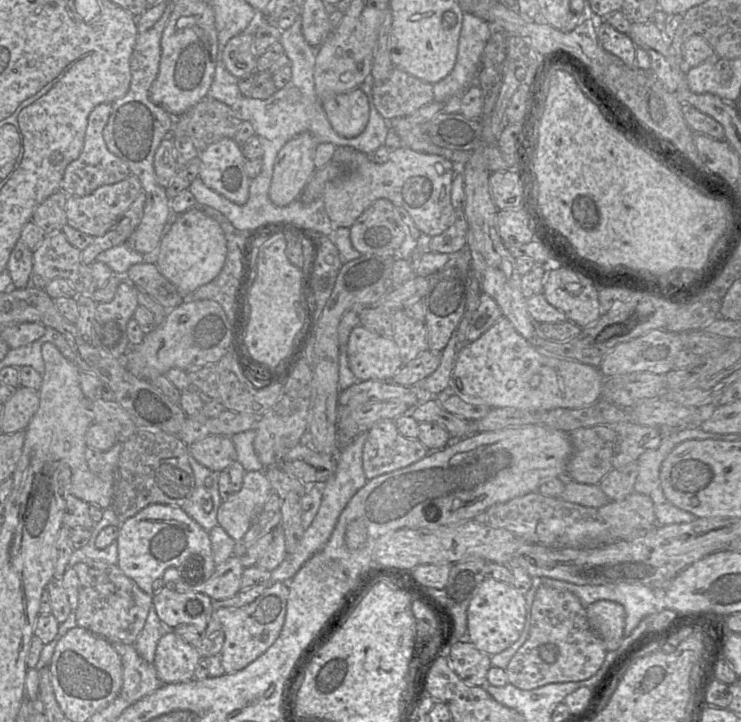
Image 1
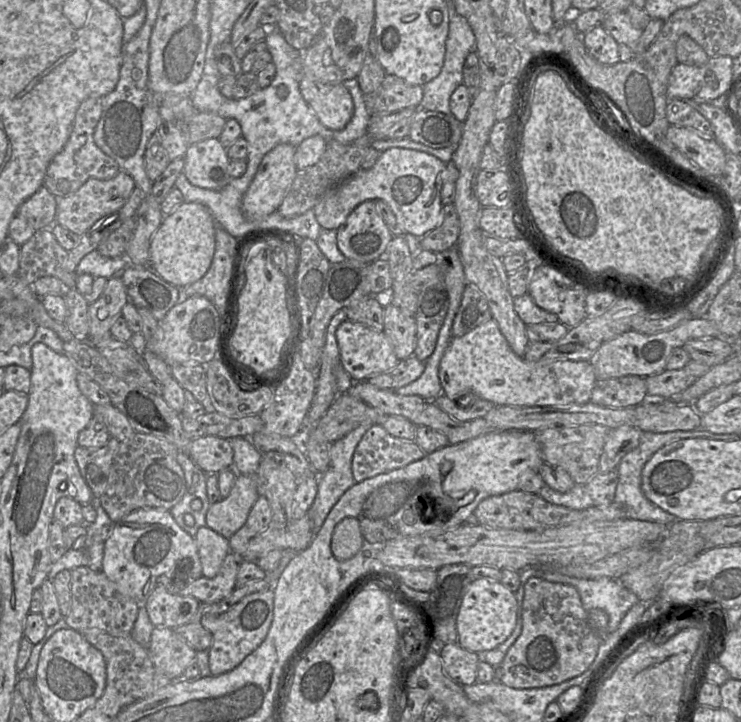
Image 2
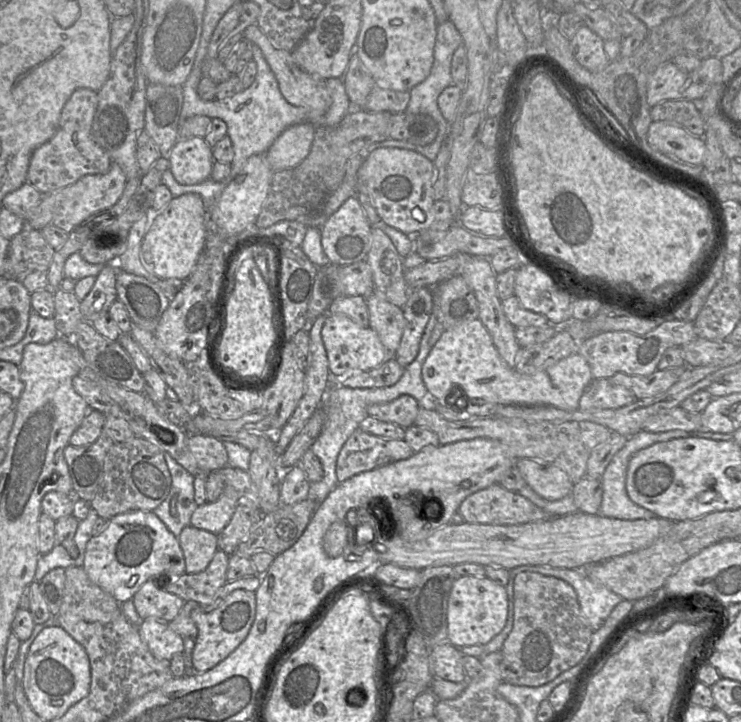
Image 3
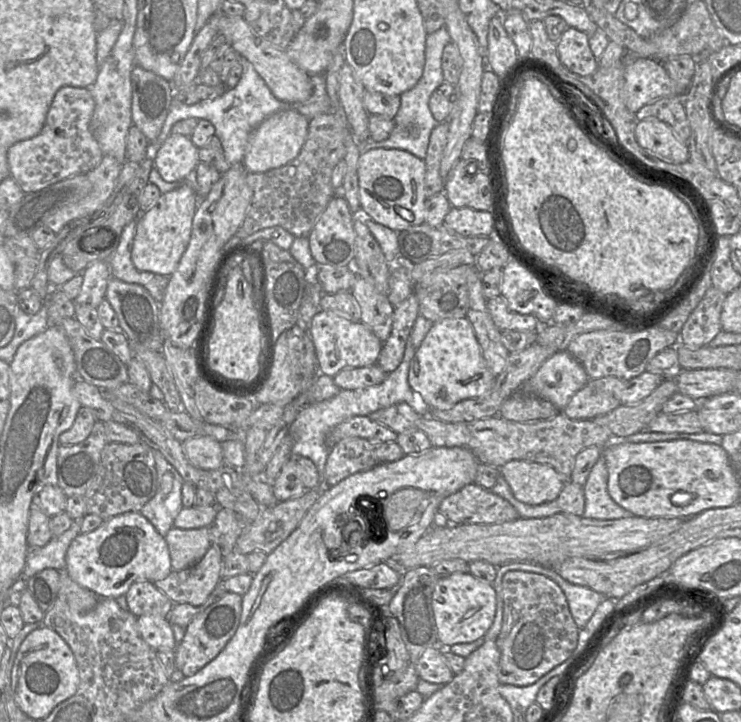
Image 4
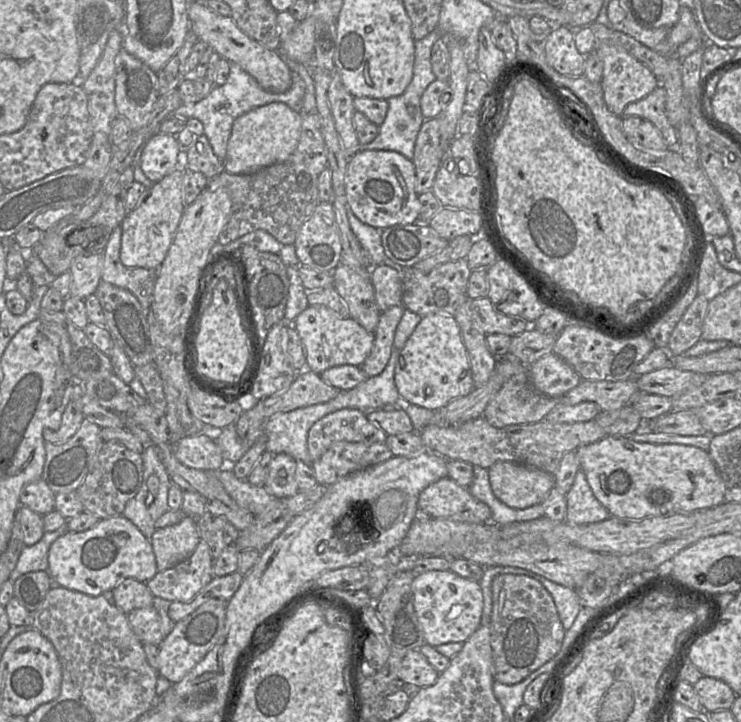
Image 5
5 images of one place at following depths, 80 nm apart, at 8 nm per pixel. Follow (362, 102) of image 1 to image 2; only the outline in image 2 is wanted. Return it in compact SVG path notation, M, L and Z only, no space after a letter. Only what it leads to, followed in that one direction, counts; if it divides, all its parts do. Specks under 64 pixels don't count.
M306 76L299 87L305 101L327 128L342 130L351 121L355 104L349 87L314 82Z

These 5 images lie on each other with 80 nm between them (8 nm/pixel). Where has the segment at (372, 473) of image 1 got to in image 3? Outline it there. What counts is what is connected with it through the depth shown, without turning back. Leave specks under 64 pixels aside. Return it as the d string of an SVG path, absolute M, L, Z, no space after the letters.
M357 429L346 440L336 461L339 483L362 472L405 460L414 454L404 440L391 440Z

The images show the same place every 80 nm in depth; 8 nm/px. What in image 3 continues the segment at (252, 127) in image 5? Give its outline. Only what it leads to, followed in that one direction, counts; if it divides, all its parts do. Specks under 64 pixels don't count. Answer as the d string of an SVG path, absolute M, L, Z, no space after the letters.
M302 122L285 129L265 152L272 170L278 171L299 165L309 154L315 126Z

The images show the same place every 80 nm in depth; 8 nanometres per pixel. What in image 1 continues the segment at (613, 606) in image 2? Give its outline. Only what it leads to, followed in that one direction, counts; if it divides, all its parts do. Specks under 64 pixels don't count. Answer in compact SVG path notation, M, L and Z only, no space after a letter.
M541 577L540 584L564 589L575 594L585 608L599 600L621 604L626 612L624 638L638 626L647 615L664 609L663 589L643 584L579 585L549 577Z

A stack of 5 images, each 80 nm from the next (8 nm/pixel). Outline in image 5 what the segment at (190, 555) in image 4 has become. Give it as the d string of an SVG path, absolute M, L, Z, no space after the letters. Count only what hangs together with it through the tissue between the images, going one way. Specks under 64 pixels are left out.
M191 517L156 529L149 539L159 571L169 569L188 558L202 540L196 518Z

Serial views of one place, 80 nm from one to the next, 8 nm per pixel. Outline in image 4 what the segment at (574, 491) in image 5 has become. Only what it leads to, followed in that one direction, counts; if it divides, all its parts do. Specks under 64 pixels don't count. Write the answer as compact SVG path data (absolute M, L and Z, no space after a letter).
M601 458L592 468L583 485L585 508L582 516L599 520L613 520L632 517L633 514L618 505L609 495L607 489L608 470Z

